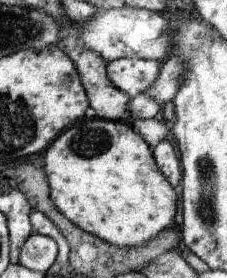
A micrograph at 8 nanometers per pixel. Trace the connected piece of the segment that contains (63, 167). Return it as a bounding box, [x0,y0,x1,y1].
[41,116,179,248]

